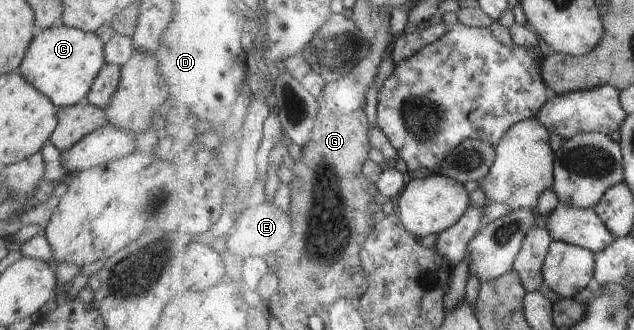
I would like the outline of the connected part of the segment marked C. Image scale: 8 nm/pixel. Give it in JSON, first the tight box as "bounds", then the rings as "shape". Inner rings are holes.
{"bounds":[19,24,104,110],"shape":[[[62,24],[37,31],[19,69],[26,82],[62,110],[86,101],[92,83],[104,63],[103,43],[96,33],[87,33]]]}

